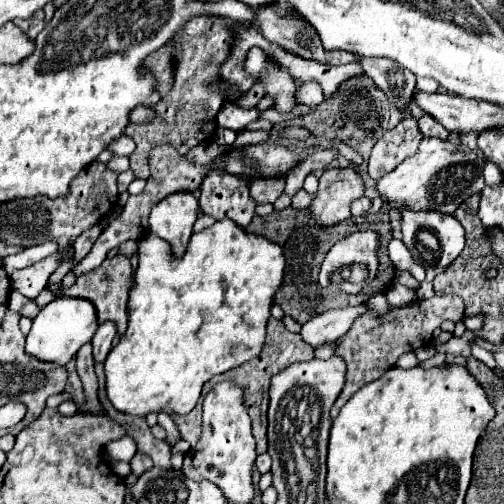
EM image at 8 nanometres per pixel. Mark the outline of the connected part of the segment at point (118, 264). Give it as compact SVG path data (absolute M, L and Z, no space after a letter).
M118 254L116 260L110 260L106 258L104 264L100 264L98 268L82 274L76 278L74 286L70 288L62 288L62 282L58 284L48 284L46 288L56 296L72 296L72 298L84 298L88 302L94 304L96 308L96 318L98 318L98 324L102 322L114 322L118 328L118 334L122 336L126 332L126 302L128 302L128 290L132 286L132 270L130 270L130 260L124 256L124 254Z

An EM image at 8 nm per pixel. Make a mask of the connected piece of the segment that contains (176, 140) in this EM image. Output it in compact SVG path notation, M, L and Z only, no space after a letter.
M196 16L196 18L188 20L186 24L182 24L180 30L172 36L170 42L174 44L174 84L172 84L170 92L152 106L155 116L150 122L130 124L130 126L124 128L124 134L130 136L136 142L136 150L130 154L130 170L136 174L136 178L142 178L142 180L148 178L148 148L152 144L170 142L170 144L176 146L176 150L180 154L188 154L194 146L214 138L214 132L218 128L216 114L222 106L222 100L220 100L220 94L216 90L208 88L208 84L218 80L220 64L228 58L228 52L230 52L230 46L232 46L230 44L232 42L232 28L230 28L232 24L234 24L232 20L220 18L220 16Z

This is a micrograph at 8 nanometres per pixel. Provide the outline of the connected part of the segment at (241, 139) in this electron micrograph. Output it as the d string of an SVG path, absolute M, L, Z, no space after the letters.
M245 130L238 134L235 142L231 145L231 148L242 148L242 146L262 143L268 139L270 134L270 130Z

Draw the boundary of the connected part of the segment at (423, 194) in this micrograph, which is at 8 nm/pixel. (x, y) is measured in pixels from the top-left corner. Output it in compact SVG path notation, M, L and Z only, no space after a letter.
M424 136L418 152L406 158L394 172L386 174L376 182L376 190L382 198L386 198L388 206L394 210L410 208L410 210L438 210L444 214L452 214L468 196L480 194L484 188L482 176L484 160L470 152L464 144L454 146L448 140L436 140Z

